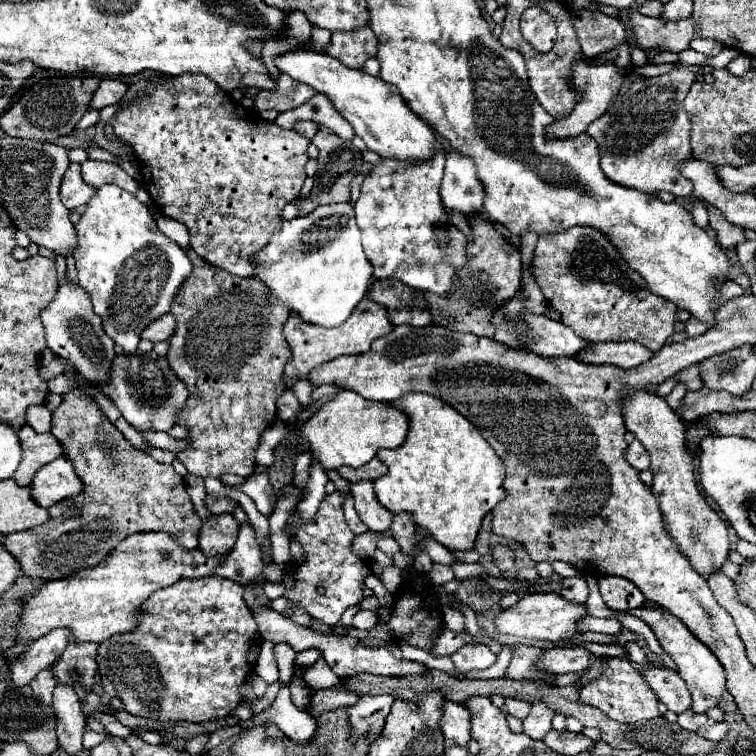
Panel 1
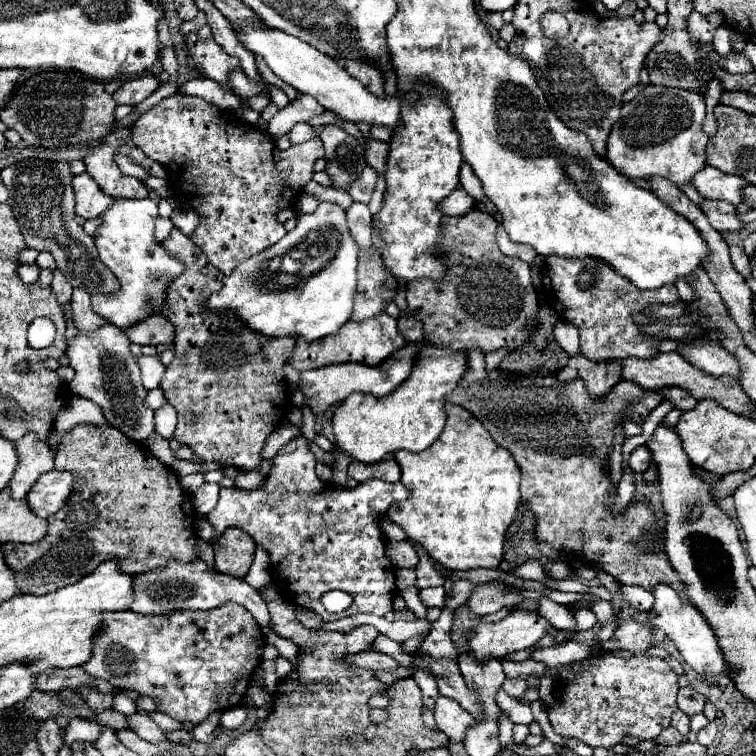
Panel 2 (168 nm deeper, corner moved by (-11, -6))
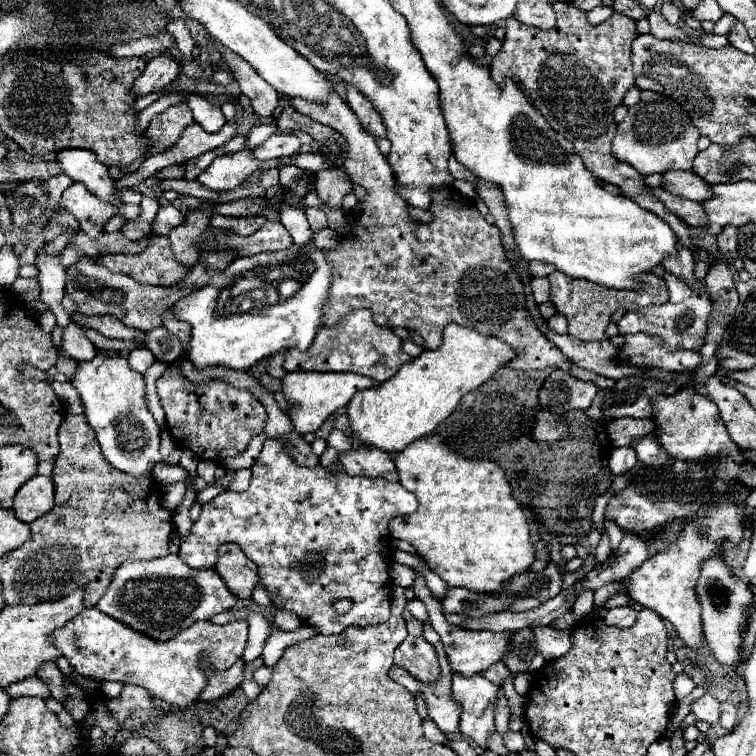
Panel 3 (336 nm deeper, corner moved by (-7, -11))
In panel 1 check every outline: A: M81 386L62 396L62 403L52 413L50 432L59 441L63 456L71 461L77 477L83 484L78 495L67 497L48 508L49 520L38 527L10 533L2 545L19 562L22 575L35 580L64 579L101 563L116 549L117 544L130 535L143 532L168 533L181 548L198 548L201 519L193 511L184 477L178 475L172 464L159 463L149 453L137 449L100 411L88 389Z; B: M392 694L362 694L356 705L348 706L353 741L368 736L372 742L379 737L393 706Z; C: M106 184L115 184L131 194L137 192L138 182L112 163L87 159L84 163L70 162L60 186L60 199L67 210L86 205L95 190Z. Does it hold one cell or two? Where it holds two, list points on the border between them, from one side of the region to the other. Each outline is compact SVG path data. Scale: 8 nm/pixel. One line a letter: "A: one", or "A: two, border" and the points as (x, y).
A: one
B: one
C: two, border (80, 164), (81, 177), (95, 189)

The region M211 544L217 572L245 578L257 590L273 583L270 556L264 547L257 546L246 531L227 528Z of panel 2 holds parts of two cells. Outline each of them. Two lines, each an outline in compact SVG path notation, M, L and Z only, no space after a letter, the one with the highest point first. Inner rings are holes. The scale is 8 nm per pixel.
M227 528L218 539L211 541L214 568L219 573L245 578L252 566L257 544L252 537L237 528Z
M257 546L252 566L245 576L245 580L250 586L259 590L273 583L270 574L270 569L272 569L270 562L270 556L268 556L266 549Z

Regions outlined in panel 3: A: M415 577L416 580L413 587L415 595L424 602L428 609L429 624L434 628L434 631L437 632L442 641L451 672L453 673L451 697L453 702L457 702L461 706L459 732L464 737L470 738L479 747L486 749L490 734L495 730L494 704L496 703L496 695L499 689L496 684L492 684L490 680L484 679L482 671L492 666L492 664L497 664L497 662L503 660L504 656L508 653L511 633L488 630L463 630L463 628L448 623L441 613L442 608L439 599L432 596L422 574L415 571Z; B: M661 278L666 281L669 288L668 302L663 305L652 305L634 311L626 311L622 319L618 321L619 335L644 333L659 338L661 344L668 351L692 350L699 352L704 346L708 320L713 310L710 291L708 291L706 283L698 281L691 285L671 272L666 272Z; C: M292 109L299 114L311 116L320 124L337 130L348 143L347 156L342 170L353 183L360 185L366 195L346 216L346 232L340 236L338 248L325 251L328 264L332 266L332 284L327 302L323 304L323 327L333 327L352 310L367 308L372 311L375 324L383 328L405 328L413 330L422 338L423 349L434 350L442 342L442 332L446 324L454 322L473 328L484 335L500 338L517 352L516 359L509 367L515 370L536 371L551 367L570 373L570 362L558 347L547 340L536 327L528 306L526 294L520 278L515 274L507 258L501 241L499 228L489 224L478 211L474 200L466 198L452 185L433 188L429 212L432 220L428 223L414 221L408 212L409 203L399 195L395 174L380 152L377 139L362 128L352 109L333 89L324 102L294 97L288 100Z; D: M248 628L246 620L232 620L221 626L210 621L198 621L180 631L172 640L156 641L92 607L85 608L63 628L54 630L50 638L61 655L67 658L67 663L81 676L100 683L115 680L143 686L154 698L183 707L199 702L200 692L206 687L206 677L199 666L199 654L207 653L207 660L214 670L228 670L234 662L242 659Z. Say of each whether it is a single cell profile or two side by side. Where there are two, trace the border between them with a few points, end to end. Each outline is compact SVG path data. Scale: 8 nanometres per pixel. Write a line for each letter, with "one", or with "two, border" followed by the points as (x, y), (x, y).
A: two, border (453, 673), (456, 672), (466, 677), (473, 673), (481, 673)
B: one
C: one
D: one

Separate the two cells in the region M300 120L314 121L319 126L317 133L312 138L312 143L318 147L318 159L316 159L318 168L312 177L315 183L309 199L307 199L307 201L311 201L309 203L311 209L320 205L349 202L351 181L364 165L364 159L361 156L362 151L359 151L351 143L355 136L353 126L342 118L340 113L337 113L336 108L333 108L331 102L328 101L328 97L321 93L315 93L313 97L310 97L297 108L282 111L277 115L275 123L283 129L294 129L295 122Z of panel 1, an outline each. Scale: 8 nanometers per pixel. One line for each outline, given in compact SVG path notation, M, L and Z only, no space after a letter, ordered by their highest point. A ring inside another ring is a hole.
M315 93L305 103L290 111L282 111L277 115L275 123L283 129L294 129L297 121L314 121L319 127L326 129L345 140L352 140L355 136L353 126L337 113L328 97L321 93Z
M321 127L318 128L316 134L312 138L312 143L318 147L318 168L315 175L312 177L315 181L309 199L311 201L311 209L320 205L330 205L339 202L349 202L350 200L350 185L353 177L358 174L364 165L361 152L351 140L342 139Z

